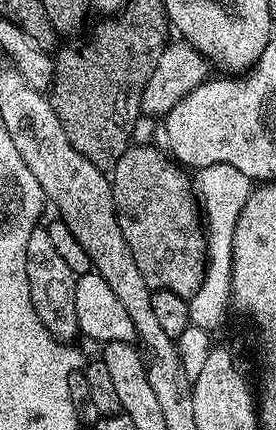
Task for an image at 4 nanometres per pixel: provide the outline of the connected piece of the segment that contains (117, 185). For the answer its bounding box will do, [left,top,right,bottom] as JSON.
[112,146,208,298]

